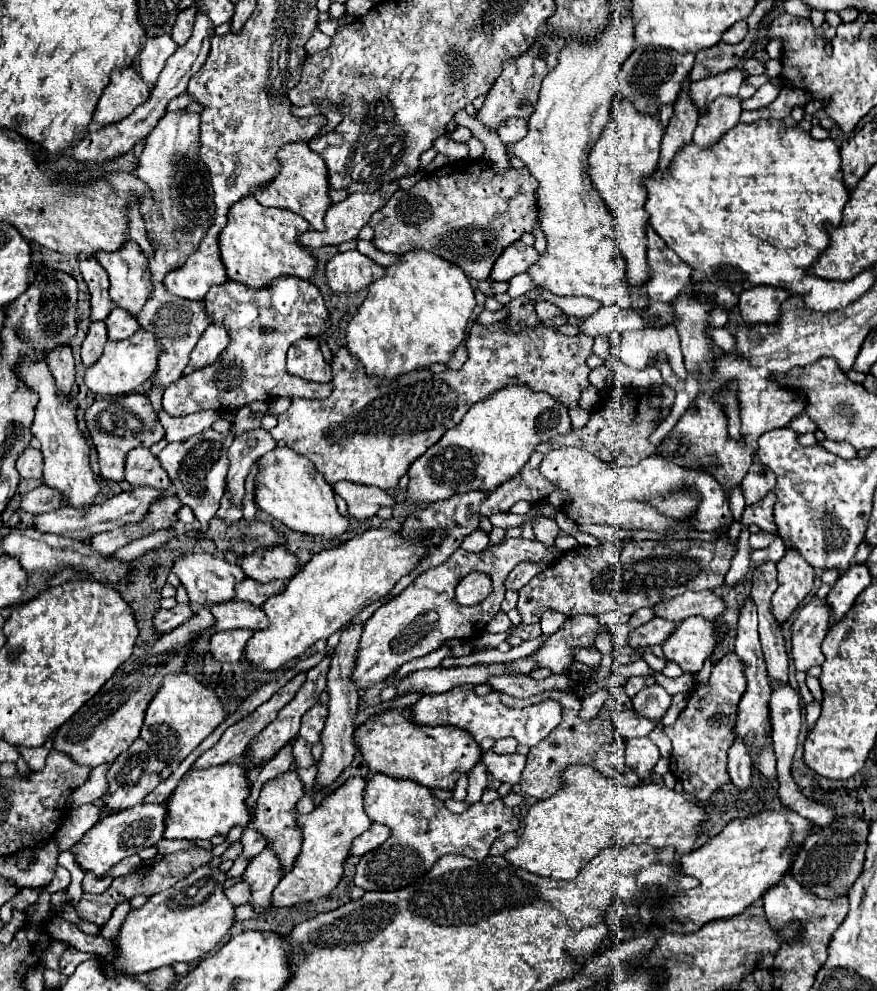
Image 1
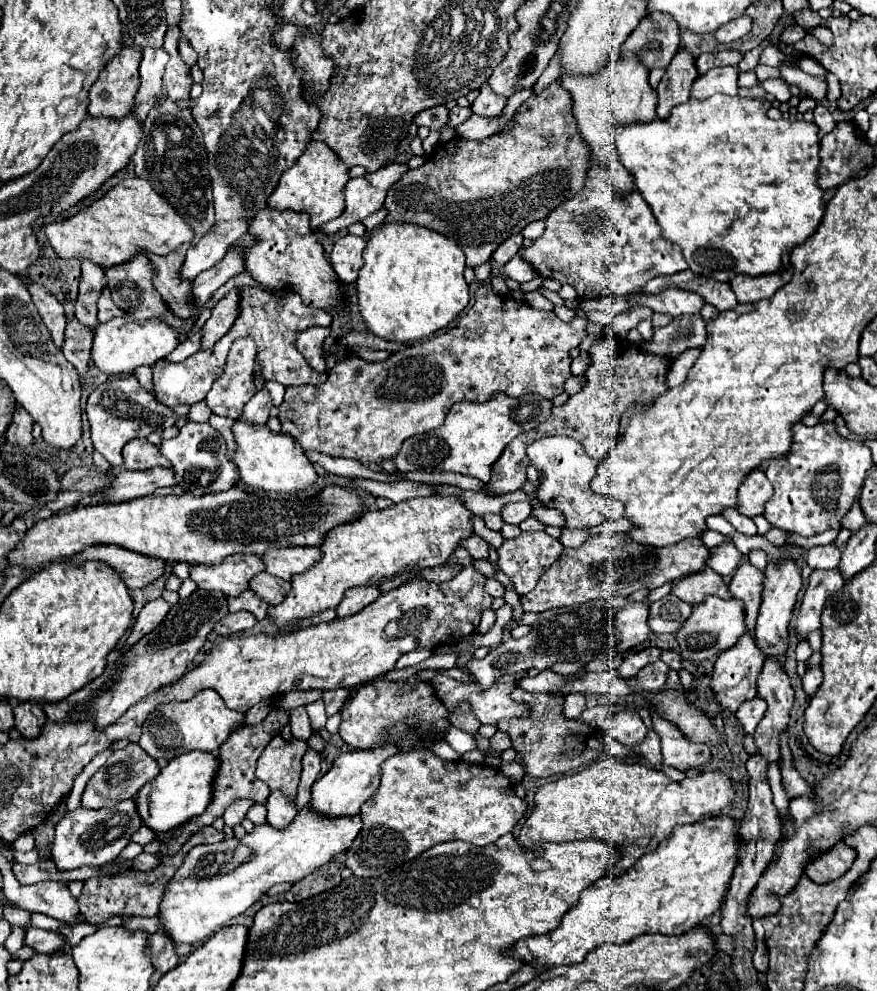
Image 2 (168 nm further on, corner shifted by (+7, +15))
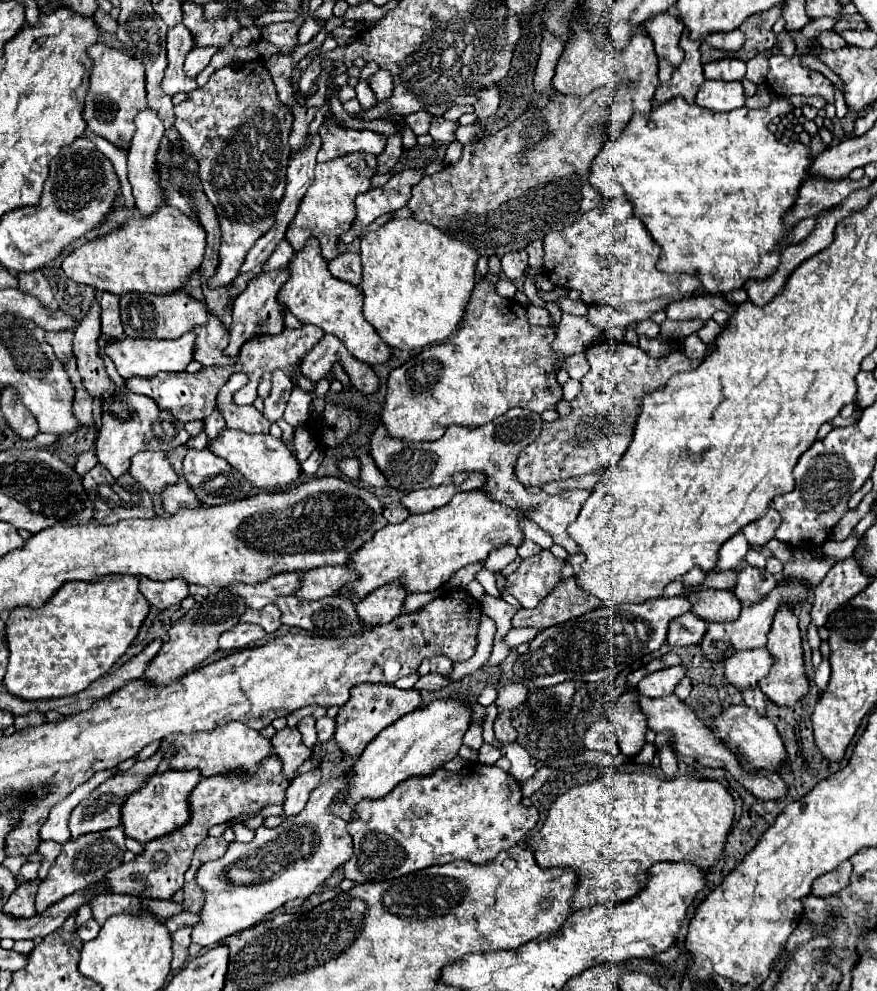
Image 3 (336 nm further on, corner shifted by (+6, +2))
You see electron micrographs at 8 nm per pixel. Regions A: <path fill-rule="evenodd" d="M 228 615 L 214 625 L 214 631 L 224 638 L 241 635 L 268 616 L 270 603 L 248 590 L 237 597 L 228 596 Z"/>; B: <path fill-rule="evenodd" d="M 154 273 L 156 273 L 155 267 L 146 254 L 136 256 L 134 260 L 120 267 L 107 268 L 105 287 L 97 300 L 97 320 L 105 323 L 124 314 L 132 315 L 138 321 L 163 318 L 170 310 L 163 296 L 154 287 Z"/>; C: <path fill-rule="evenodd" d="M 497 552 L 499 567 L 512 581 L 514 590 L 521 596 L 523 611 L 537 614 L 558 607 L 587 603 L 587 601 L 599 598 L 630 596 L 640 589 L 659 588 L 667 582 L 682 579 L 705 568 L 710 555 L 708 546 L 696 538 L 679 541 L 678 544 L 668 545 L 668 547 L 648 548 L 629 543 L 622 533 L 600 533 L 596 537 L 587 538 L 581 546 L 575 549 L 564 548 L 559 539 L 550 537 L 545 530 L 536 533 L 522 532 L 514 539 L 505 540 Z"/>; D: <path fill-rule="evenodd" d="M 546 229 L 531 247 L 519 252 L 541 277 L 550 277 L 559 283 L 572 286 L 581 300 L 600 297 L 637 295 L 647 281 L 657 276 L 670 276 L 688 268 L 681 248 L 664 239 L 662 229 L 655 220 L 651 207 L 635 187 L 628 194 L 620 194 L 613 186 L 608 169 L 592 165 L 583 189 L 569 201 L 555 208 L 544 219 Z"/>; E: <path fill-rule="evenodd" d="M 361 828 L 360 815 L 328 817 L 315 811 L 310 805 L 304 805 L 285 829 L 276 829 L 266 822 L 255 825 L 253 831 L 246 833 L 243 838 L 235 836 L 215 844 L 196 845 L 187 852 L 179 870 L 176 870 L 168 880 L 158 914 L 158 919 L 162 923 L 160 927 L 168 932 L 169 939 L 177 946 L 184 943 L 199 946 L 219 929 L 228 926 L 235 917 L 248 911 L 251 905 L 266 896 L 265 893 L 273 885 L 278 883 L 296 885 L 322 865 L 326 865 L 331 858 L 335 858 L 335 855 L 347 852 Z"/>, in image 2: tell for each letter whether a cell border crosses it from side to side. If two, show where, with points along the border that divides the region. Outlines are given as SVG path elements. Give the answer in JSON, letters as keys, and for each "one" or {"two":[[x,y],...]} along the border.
{"A":{"two":[[230,612],[242,609],[248,610],[258,620]]},"B":{"two":[[105,287],[109,289],[114,304],[124,313]]},"C":{"two":[[564,548],[561,555],[538,579],[537,584],[529,592],[521,596]]},"D":"one","E":"one"}

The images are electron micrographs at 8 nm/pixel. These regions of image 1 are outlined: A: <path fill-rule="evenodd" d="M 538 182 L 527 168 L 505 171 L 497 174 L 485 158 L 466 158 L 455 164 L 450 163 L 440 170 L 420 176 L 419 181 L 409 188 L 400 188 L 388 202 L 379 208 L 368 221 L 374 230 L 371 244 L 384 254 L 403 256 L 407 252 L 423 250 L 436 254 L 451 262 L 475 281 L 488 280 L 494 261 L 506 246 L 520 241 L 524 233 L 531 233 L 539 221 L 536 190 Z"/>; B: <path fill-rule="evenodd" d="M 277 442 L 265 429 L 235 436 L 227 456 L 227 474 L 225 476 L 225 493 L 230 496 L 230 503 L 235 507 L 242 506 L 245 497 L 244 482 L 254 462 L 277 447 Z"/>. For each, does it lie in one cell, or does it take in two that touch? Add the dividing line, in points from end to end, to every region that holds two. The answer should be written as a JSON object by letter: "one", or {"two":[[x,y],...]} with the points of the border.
{"A":"one","B":"one"}

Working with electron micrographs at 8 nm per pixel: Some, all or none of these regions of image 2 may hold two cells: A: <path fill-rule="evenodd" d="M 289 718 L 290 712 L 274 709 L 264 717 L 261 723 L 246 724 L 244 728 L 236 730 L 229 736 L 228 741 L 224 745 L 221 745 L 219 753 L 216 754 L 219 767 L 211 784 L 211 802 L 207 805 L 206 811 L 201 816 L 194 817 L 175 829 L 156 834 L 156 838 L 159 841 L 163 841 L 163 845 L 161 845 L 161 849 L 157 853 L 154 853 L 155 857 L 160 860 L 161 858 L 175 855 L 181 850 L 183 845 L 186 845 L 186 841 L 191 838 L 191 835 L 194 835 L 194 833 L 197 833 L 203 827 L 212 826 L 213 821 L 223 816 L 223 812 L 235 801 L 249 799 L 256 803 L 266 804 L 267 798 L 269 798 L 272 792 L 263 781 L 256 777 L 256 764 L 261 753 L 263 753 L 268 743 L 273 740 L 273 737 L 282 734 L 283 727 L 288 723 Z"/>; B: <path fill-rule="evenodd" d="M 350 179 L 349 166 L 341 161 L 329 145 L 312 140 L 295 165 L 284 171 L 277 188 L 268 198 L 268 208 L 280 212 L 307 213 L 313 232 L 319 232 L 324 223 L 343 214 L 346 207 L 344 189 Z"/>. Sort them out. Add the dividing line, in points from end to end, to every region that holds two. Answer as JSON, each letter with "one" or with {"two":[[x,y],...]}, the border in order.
{"A":"one","B":"one"}

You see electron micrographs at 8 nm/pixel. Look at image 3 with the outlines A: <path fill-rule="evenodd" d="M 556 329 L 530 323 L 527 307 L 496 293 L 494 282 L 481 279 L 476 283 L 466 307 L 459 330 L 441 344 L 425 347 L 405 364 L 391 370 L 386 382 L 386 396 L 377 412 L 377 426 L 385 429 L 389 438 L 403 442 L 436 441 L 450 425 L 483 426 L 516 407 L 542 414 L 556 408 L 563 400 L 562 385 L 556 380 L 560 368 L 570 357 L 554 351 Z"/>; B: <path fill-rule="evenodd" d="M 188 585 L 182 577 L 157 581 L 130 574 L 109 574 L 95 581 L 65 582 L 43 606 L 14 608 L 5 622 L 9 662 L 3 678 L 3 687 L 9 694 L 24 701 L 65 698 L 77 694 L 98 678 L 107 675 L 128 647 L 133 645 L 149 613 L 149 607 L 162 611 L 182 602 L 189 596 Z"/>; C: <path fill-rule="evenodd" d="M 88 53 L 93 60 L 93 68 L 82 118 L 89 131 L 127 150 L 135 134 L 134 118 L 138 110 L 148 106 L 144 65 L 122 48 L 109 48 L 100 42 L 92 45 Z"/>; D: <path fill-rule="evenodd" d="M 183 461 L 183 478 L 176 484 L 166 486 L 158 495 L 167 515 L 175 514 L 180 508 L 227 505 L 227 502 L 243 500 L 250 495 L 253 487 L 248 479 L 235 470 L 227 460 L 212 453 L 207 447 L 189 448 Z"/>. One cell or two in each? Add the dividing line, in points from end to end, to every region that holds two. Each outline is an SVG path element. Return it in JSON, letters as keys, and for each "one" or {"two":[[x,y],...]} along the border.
{"A":"one","B":{"two":[[139,577],[139,592],[149,606]]},"C":"one","D":{"two":[[183,478],[193,491],[201,504]]}}

